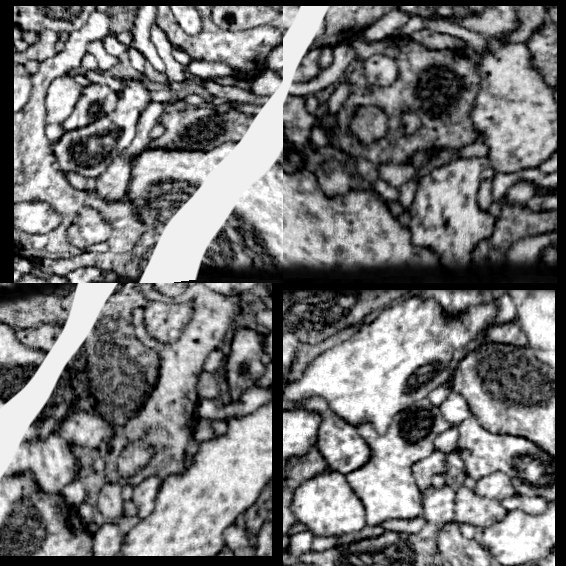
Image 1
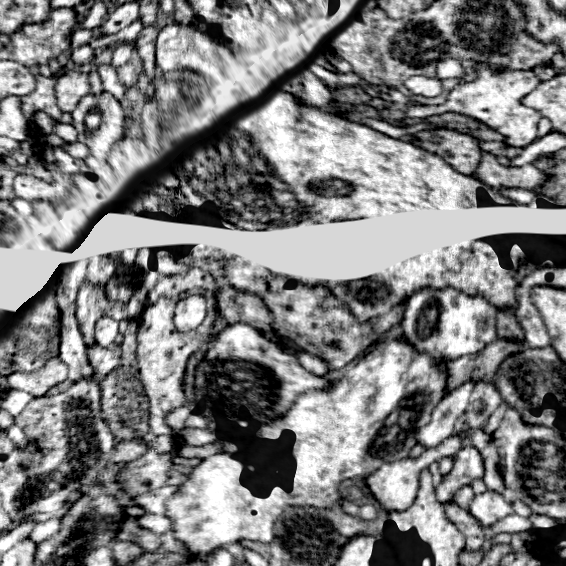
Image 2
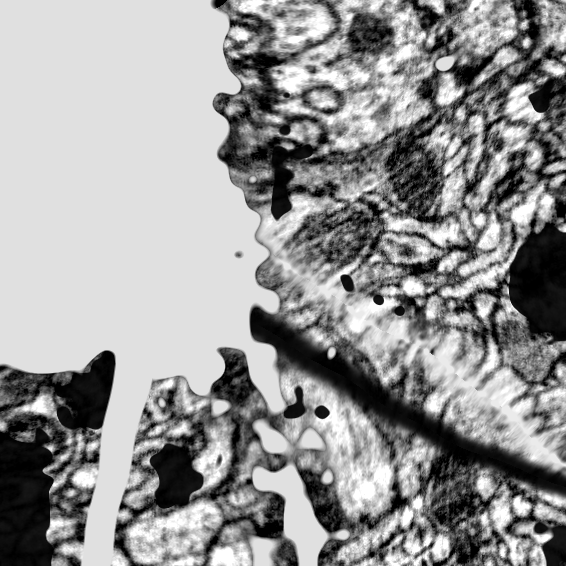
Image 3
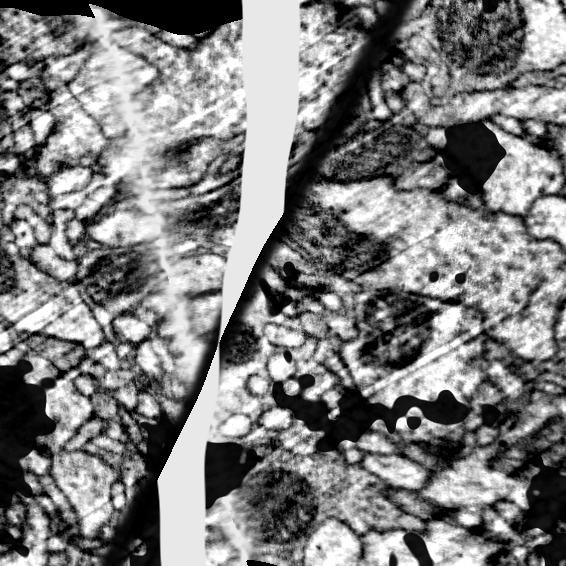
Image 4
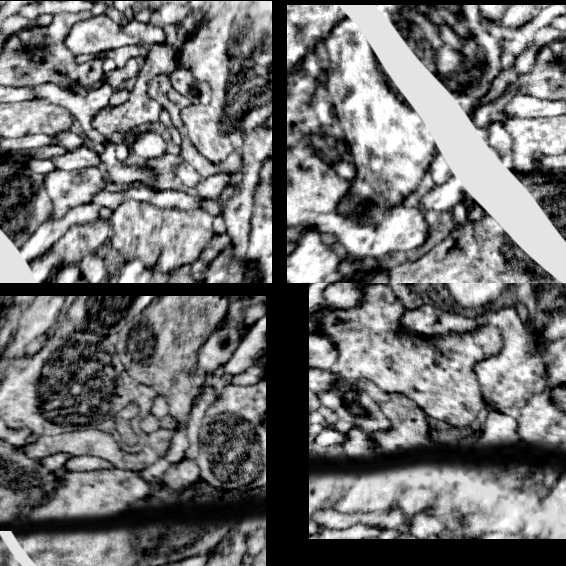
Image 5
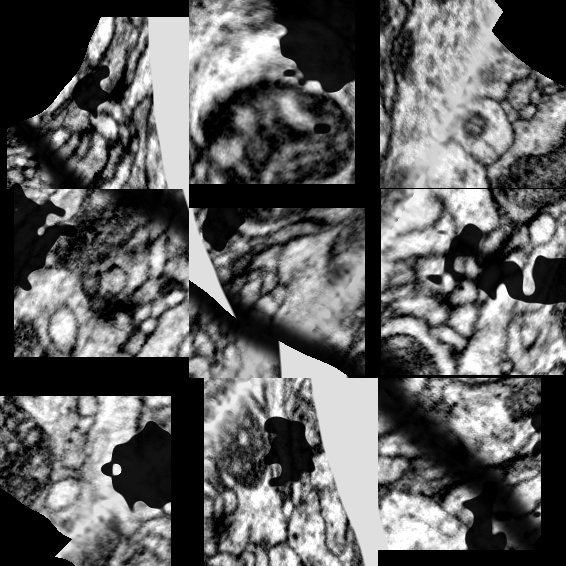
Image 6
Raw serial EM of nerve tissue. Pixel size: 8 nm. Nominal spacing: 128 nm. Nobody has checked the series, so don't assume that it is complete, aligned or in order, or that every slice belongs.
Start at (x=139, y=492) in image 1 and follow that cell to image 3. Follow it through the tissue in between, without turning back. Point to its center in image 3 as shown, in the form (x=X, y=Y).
(x=409, y=483)

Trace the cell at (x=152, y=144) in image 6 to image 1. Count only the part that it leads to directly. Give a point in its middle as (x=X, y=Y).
(x=496, y=485)

